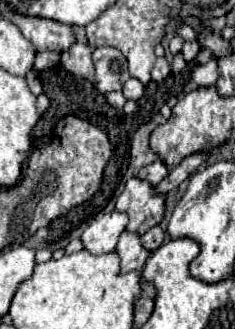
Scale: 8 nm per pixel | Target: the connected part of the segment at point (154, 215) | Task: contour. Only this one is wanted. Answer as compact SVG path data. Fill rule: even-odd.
M133 177L119 195L115 209L129 215L127 231L143 235L163 219L165 199L157 195L147 181Z

